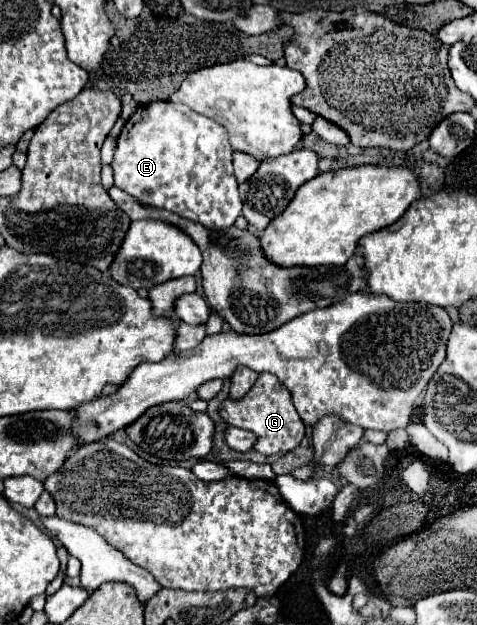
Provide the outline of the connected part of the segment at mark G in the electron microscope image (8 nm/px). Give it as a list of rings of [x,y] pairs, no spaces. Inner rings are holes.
[[[259,373],[255,385],[249,389],[249,393],[241,401],[221,401],[219,403],[219,415],[227,425],[247,429],[255,433],[257,441],[253,449],[261,455],[275,455],[275,453],[289,453],[293,451],[301,439],[305,437],[305,425],[301,423],[301,417],[297,415],[291,395],[285,385],[273,375],[273,373]]]

